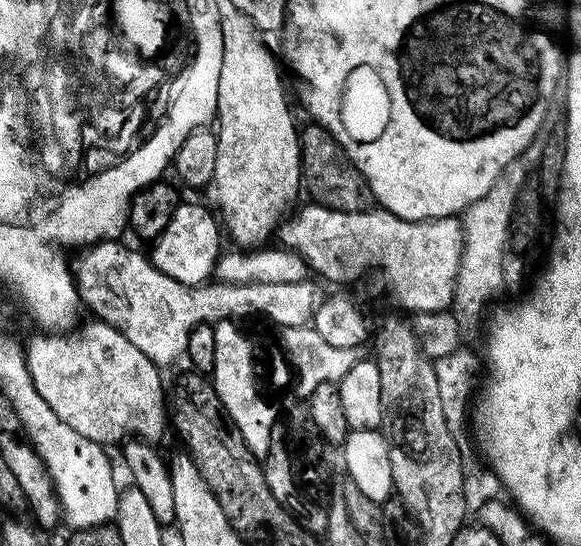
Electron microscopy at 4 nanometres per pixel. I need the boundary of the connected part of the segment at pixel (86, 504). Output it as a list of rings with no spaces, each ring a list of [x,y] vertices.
[[[48,418],[34,421],[33,427],[37,432],[31,436],[31,443],[48,468],[60,499],[64,522],[69,522],[73,529],[108,524],[117,514],[119,487],[113,484],[113,467],[105,456],[106,448],[83,437],[60,419]]]

